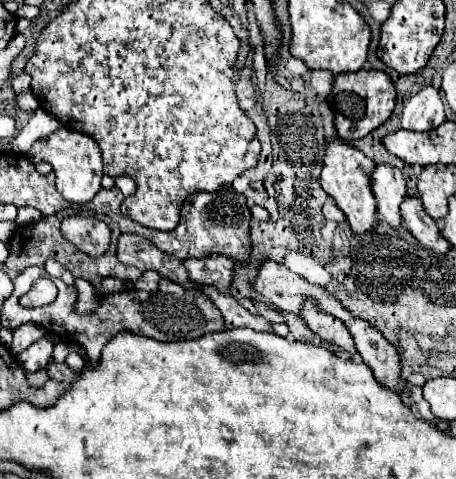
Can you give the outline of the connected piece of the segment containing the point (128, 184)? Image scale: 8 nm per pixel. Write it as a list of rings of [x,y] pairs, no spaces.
[[[118,176],[116,186],[122,190],[124,196],[132,196],[136,192],[136,182],[130,176]]]

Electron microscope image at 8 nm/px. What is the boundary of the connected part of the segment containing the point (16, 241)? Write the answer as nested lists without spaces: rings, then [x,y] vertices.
[[[60,210],[60,212],[52,214],[50,218],[42,218],[38,224],[16,228],[16,232],[14,232],[12,240],[10,240],[10,256],[8,256],[8,260],[6,260],[6,268],[16,270],[16,272],[22,272],[22,270],[28,268],[28,266],[44,266],[44,262],[46,262],[48,258],[54,258],[54,260],[58,260],[62,266],[66,266],[66,270],[70,270],[74,278],[84,278],[84,280],[88,280],[90,284],[96,284],[98,280],[102,280],[102,278],[106,278],[106,276],[116,276],[116,278],[128,280],[128,282],[134,282],[134,280],[138,280],[138,278],[142,276],[142,272],[140,272],[138,268],[126,266],[126,264],[122,264],[122,262],[116,258],[114,248],[116,248],[116,242],[118,242],[118,238],[120,238],[120,228],[118,228],[118,224],[116,224],[110,216],[104,214],[104,222],[112,228],[112,242],[110,242],[110,250],[108,250],[106,254],[102,254],[100,258],[90,258],[88,254],[82,254],[76,246],[72,246],[72,244],[60,234],[60,222],[62,222],[64,216],[68,216],[68,210]]]

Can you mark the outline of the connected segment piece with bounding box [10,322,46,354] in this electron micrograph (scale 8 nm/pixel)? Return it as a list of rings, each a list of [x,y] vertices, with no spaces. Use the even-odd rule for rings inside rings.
[[[26,322],[26,324],[22,324],[20,328],[14,330],[14,340],[12,340],[12,346],[10,346],[10,348],[12,348],[16,354],[20,354],[20,352],[26,350],[30,344],[34,344],[36,340],[40,340],[44,334],[46,334],[44,328],[40,328],[40,326],[34,324],[34,322]]]

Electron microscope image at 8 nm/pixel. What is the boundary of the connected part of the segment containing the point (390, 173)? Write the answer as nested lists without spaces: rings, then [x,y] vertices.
[[[378,164],[372,170],[370,180],[378,212],[388,220],[388,224],[398,228],[402,224],[400,200],[404,200],[406,196],[406,180],[402,172],[390,164]]]

